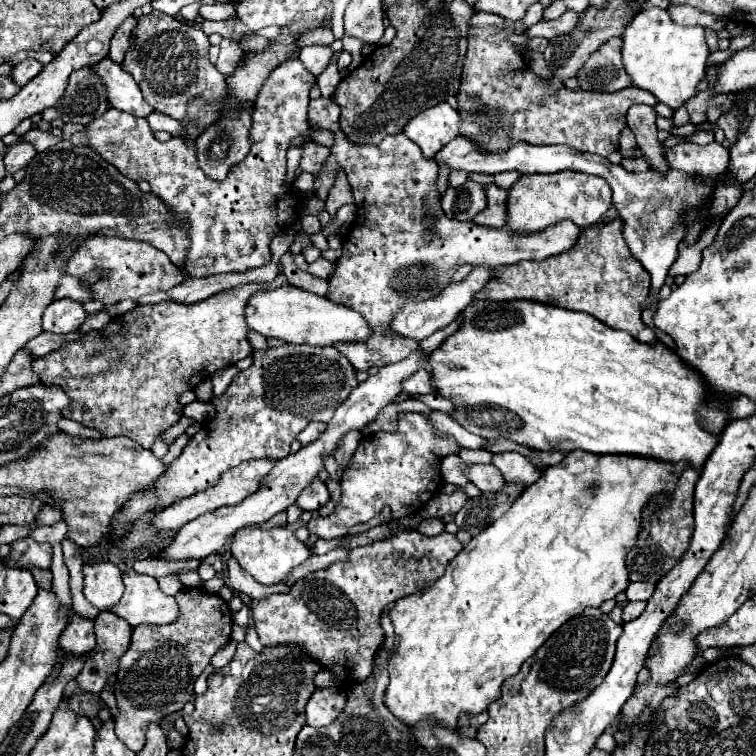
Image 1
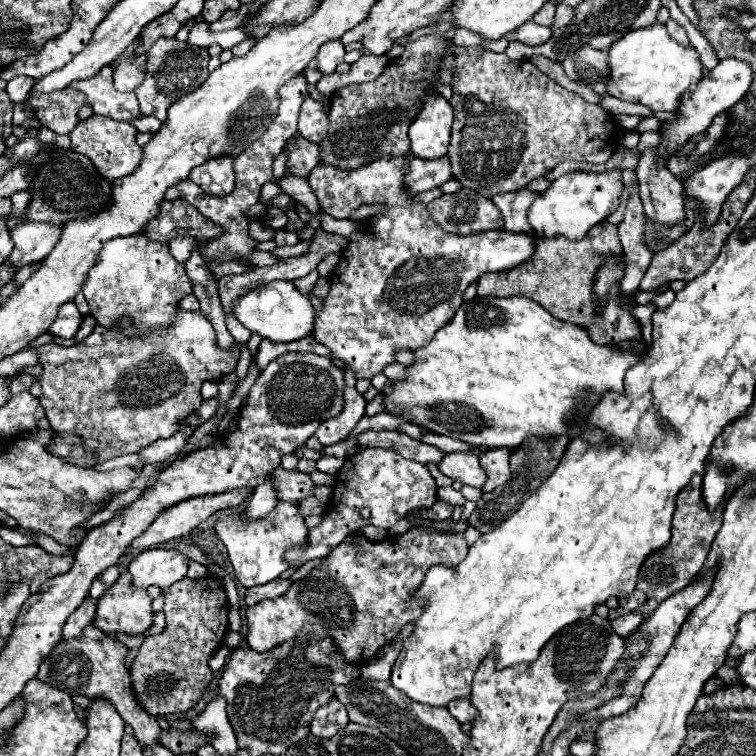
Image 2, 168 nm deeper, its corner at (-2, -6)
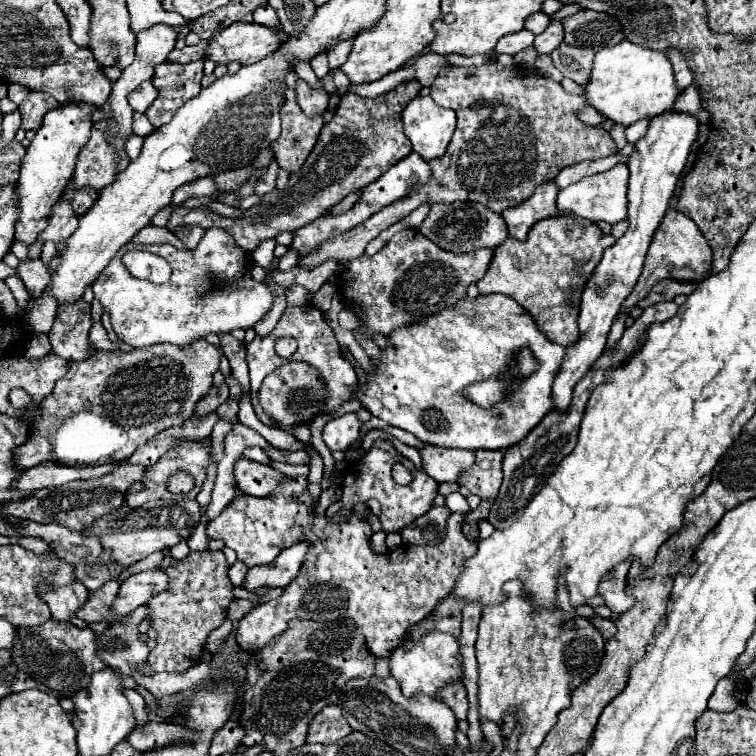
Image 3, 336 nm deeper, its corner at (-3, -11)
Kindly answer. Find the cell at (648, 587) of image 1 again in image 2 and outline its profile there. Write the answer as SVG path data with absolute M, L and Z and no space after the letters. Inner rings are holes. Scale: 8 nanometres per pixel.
M634 590L628 596L620 596L618 602L620 602L620 608L624 608L628 612L634 612L638 606L642 606L642 602L646 602L646 596L640 590Z

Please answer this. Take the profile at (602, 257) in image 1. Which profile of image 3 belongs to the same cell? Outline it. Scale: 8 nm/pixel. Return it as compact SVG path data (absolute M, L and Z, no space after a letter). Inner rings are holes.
M567 215L549 217L531 229L525 241L507 237L497 249L483 279L477 281L481 295L503 293L523 305L539 329L559 345L575 345L579 341L579 299L581 287L601 261L605 247L615 243L613 235L605 235L595 223Z

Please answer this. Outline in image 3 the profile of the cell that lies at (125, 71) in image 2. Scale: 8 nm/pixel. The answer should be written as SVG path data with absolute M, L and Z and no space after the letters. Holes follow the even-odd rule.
M143 81L135 91L131 91L131 95L127 99L129 99L129 105L133 107L133 111L145 113L145 109L151 105L151 101L155 97L157 97L157 89L153 87L153 83L151 81Z

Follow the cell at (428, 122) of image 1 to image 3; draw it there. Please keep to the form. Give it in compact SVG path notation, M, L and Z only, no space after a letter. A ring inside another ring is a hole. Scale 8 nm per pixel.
M419 95L403 109L403 125L413 151L425 161L437 159L455 131L455 111L437 105L429 95Z

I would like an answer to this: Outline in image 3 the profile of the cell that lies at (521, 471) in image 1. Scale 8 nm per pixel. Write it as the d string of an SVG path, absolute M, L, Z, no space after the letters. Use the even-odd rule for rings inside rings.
M477 451L475 465L461 477L461 485L465 485L473 495L479 495L485 501L493 501L499 493L503 475L501 475L501 451Z

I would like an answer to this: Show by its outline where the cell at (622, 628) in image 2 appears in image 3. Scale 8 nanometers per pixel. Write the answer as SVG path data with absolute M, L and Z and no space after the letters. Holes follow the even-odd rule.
M593 617L591 619L591 623L603 633L603 637L605 639L611 639L611 637L615 637L615 631L617 631L617 627L615 627L615 623L611 621L611 619L603 619L603 617Z

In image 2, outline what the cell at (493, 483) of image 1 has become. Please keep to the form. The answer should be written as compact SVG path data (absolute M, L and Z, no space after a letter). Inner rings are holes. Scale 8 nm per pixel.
M474 450L444 454L442 460L438 462L438 468L444 476L458 480L462 484L474 486L474 488L482 488L482 482L486 482L486 474L484 474Z

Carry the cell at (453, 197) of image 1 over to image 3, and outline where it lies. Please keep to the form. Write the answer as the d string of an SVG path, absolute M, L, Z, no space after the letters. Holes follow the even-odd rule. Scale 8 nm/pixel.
M471 201L431 205L431 211L423 219L419 231L425 237L429 237L435 245L439 245L447 251L453 251L453 253L469 253L469 251L479 249L479 247L491 247L493 249L509 237L505 219L499 213L487 209L481 203L471 203Z

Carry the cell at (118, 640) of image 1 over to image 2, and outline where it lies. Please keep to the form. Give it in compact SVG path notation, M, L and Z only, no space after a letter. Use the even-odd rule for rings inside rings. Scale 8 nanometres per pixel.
M86 626L78 638L60 640L52 648L46 662L40 664L36 678L58 688L58 690L68 692L70 696L82 694L88 698L102 696L102 698L110 700L116 706L122 720L134 728L136 740L142 746L152 746L152 744L156 744L156 738L160 734L160 726L158 726L156 718L150 716L136 700L136 694L132 690L132 682L130 682L130 674L124 666L126 652L128 652L128 648L122 642L108 638L96 626Z

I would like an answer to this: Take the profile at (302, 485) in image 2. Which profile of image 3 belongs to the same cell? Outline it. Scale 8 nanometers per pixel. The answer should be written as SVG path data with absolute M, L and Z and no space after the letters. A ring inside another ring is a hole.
M241 457L235 463L235 481L243 493L265 497L265 495L275 493L275 489L287 481L287 475L283 475L281 471L269 465L261 465L251 459Z

